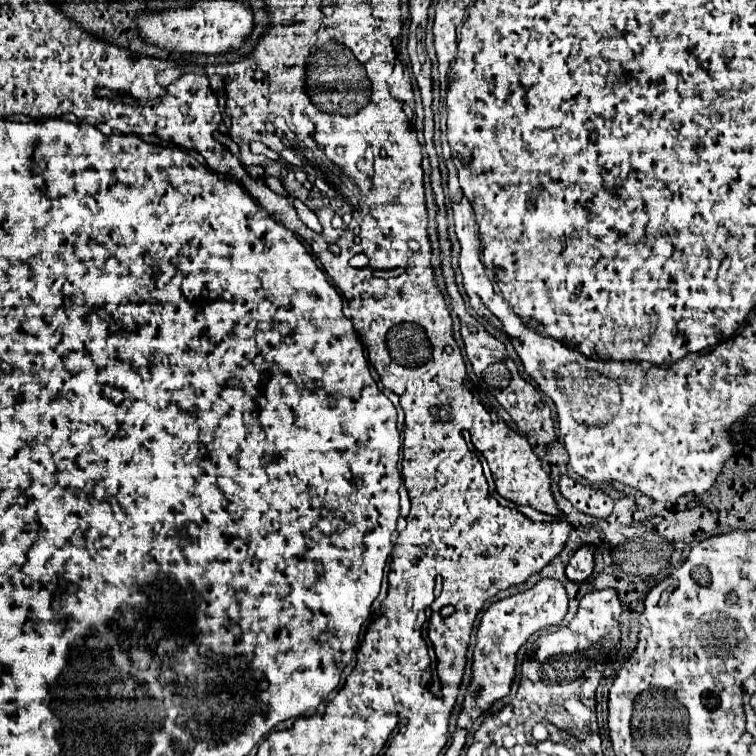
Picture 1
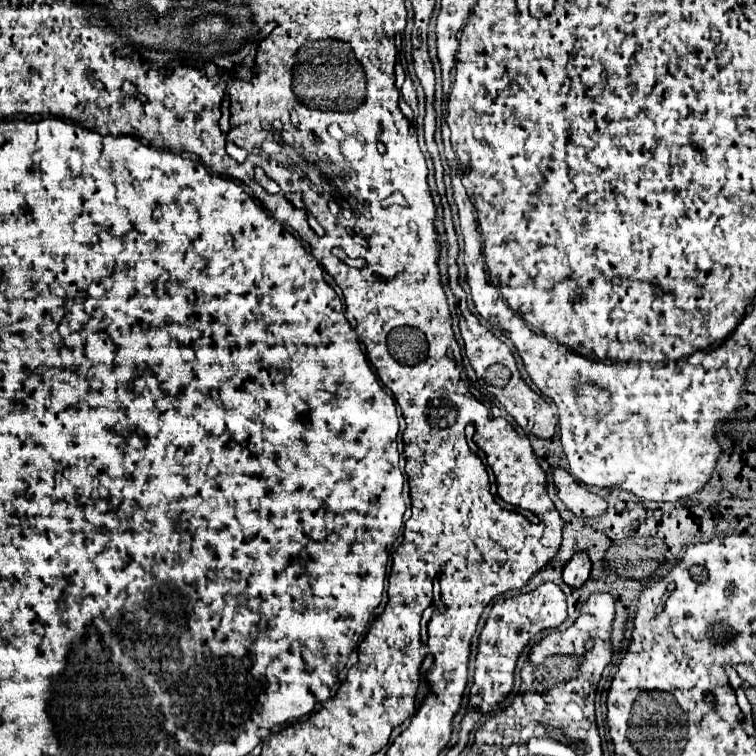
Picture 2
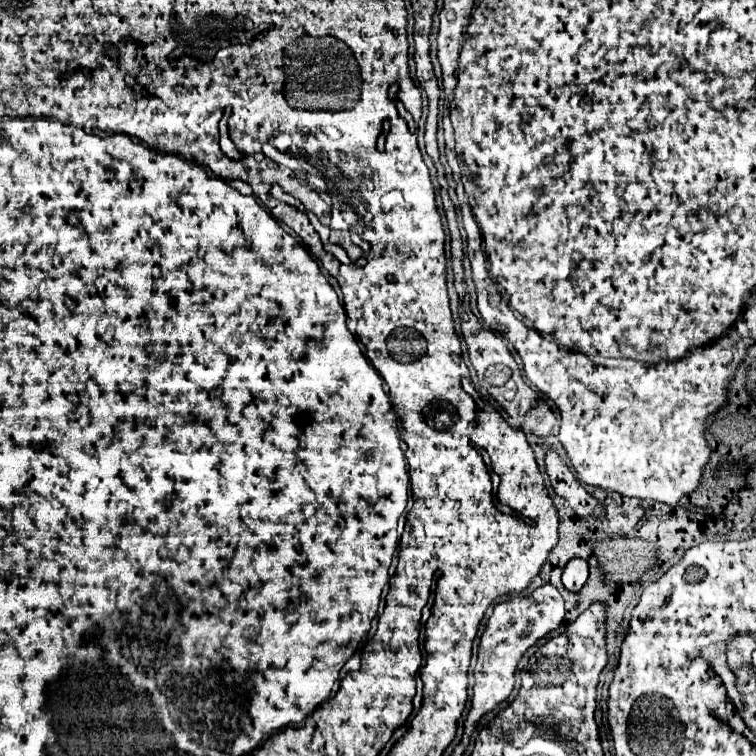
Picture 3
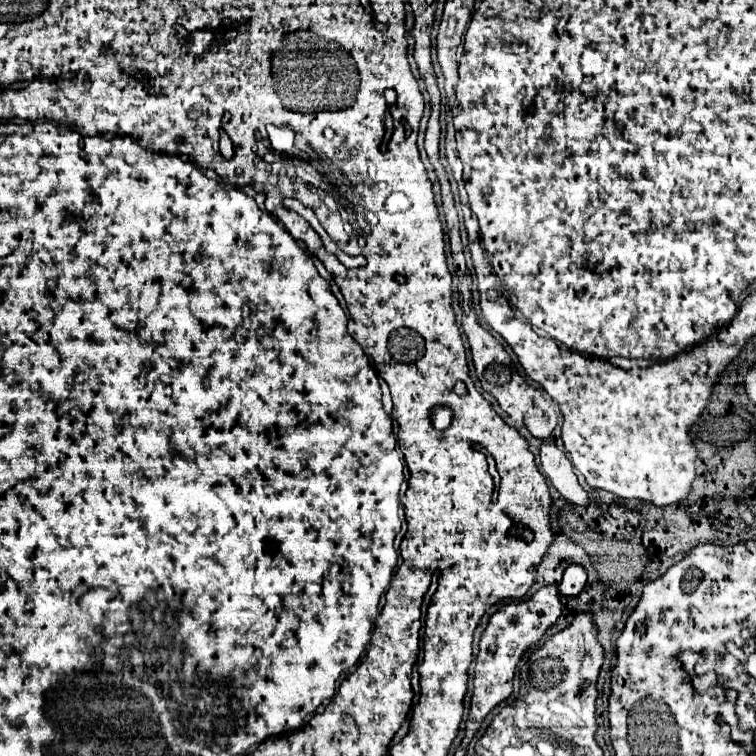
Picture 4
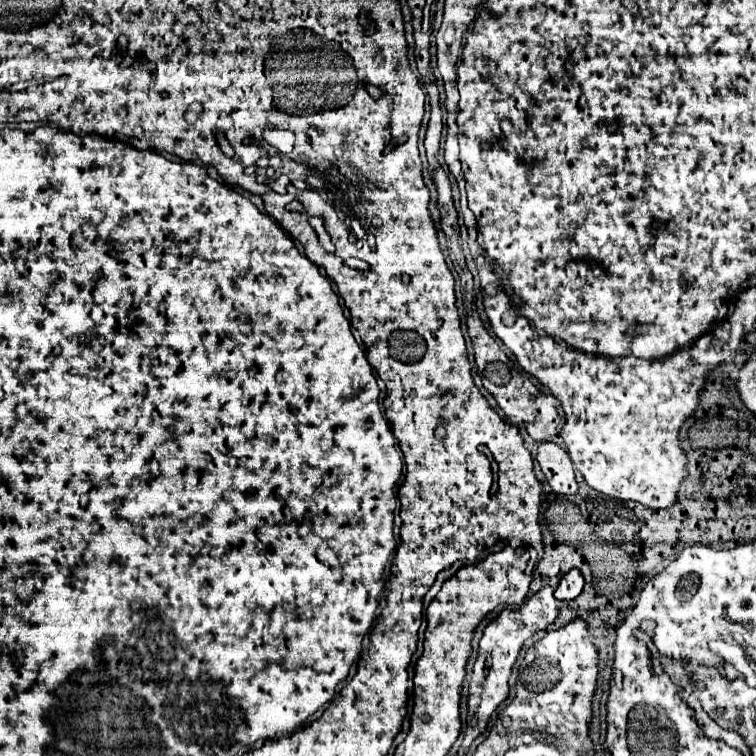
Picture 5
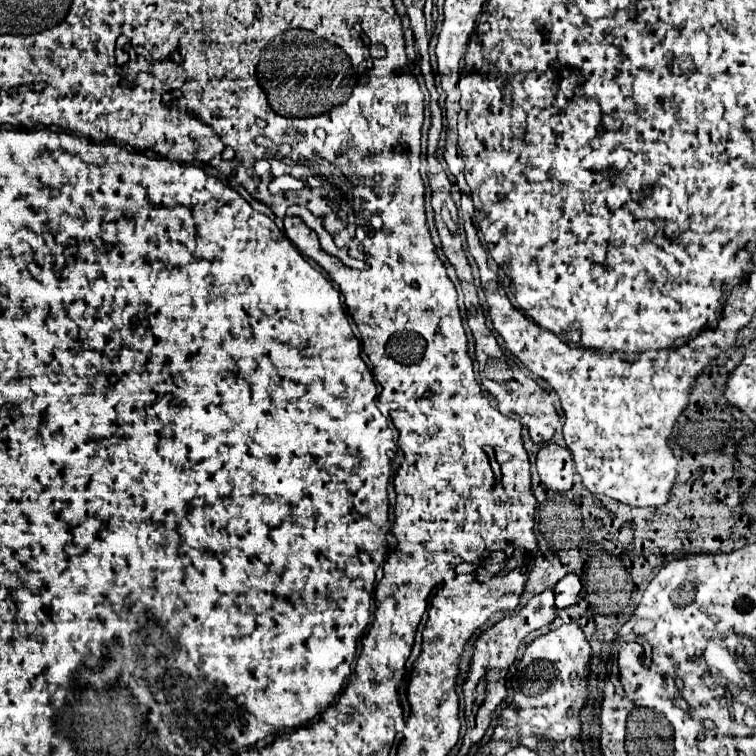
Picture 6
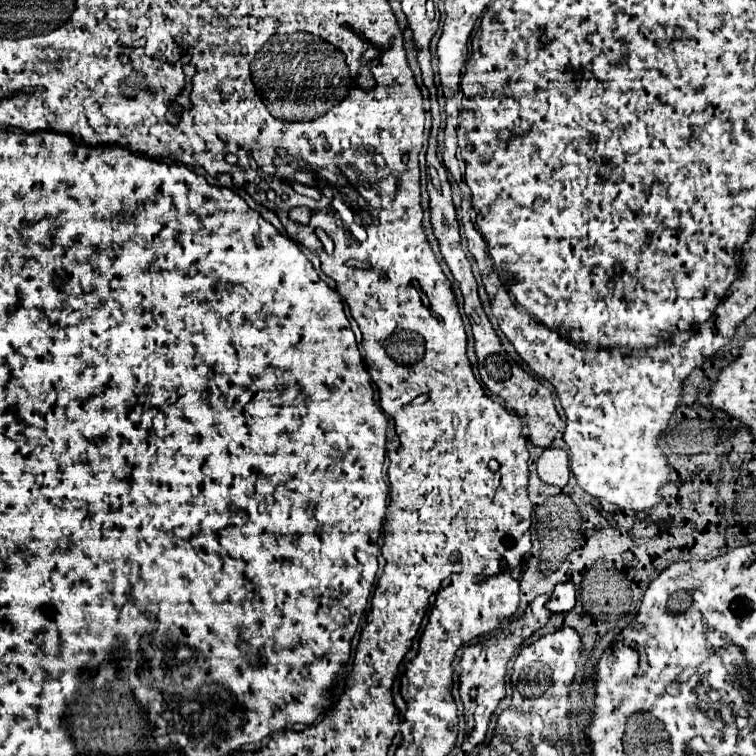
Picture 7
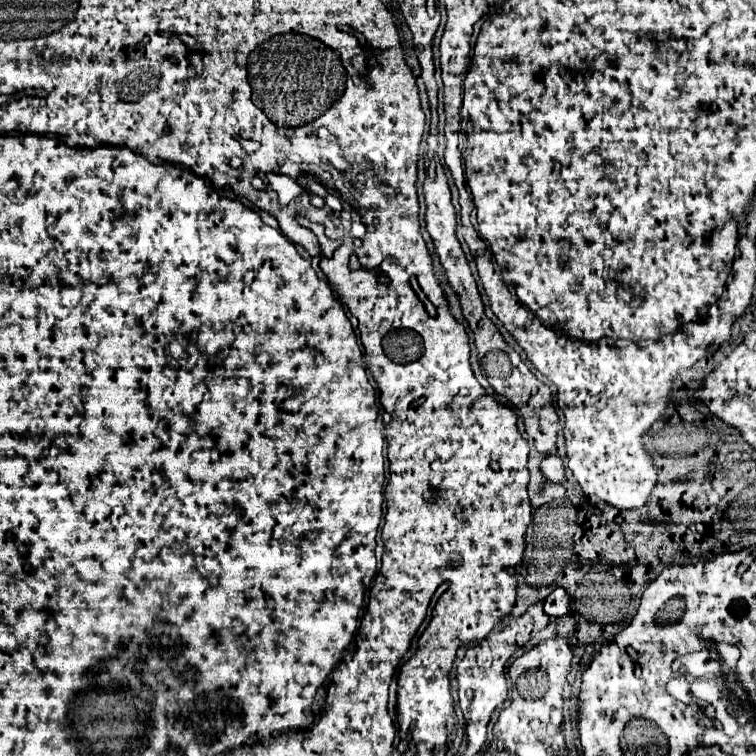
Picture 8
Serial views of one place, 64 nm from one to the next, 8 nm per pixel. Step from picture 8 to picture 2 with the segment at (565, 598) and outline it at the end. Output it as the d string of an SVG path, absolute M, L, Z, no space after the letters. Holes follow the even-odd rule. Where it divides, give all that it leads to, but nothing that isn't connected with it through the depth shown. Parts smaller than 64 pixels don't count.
M576 552L564 566L564 582L572 588L580 588L590 576L590 558L586 552Z

